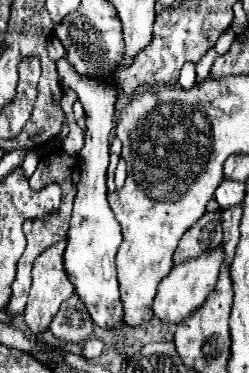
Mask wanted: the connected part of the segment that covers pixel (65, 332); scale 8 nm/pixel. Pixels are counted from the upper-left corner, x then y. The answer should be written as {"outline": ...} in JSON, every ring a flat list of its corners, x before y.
{"outline":[[72,294,58,310,50,324,50,332,64,342,86,342,92,334,94,322,82,300]]}

